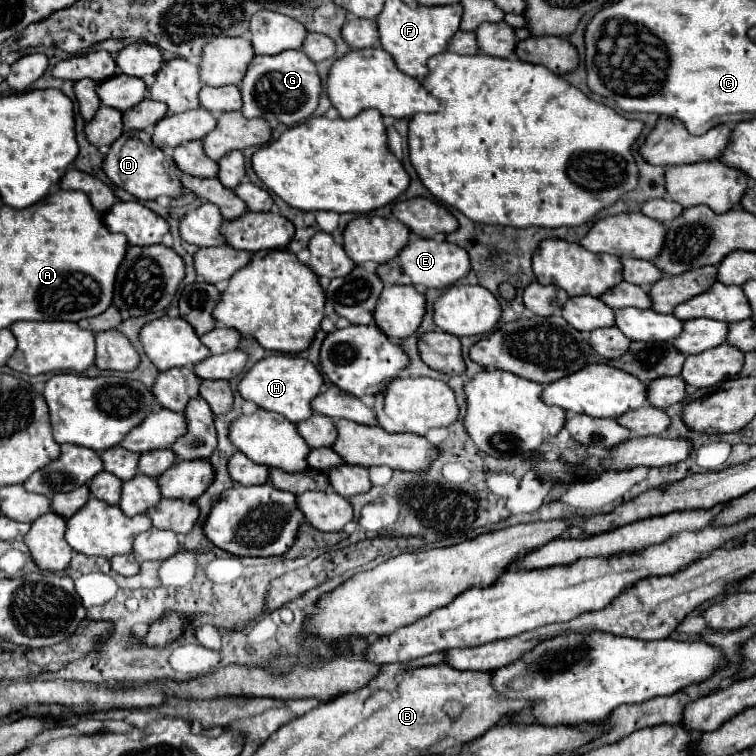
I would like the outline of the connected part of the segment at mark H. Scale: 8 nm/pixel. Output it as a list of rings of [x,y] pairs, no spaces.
[[[268,355],[242,377],[242,381],[238,383],[238,393],[242,399],[252,401],[262,409],[280,413],[290,423],[298,423],[312,415],[310,401],[320,393],[322,383],[322,375],[308,359],[292,355]]]

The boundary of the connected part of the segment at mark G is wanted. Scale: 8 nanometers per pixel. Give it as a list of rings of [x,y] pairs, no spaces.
[[[282,51],[274,57],[258,55],[250,61],[248,71],[240,85],[242,91],[242,109],[244,117],[262,117],[270,125],[296,125],[306,121],[318,107],[318,97],[322,91],[316,65],[302,51]]]

